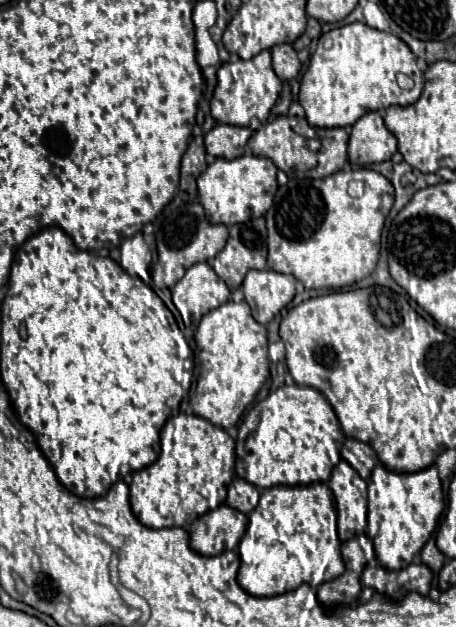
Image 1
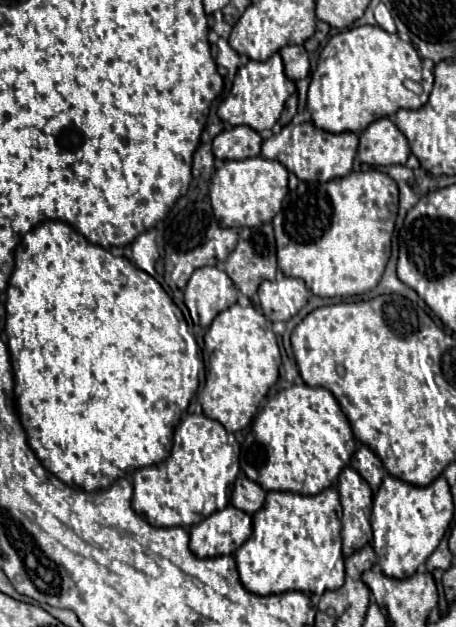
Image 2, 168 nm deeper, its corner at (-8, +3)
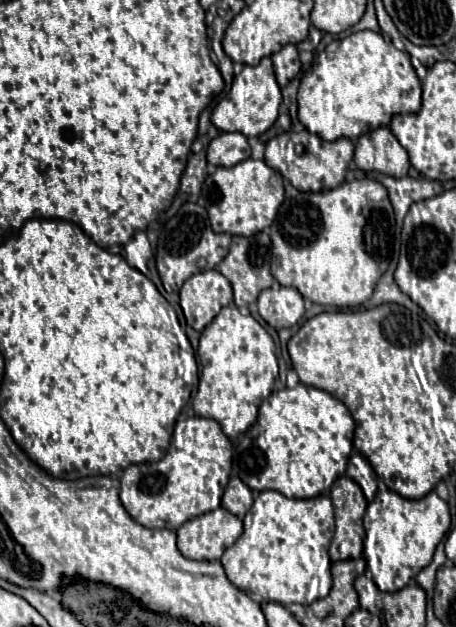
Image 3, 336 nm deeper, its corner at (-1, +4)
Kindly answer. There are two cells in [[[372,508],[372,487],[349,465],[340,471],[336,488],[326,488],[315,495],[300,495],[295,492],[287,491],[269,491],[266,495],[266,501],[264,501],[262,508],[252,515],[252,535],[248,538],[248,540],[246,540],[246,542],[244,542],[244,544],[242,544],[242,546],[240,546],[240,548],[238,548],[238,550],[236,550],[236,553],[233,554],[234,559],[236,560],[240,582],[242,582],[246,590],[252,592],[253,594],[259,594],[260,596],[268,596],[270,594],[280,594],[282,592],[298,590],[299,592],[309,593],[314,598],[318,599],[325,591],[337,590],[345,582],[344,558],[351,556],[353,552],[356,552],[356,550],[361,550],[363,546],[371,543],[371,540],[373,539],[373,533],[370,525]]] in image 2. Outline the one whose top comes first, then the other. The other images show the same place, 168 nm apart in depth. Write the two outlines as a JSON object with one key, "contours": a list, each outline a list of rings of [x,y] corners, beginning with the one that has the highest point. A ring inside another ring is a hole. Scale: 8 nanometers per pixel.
{"contours":[[[[349,465],[340,471],[336,489],[343,509],[340,531],[345,558],[361,550],[373,539],[370,525],[373,491],[368,482]]],[[[335,487],[326,488],[315,495],[295,492],[269,491],[262,508],[252,515],[252,535],[234,553],[239,580],[249,592],[268,596],[298,590],[318,599],[328,590],[337,590],[345,582],[345,561],[342,552],[343,509]]]]}

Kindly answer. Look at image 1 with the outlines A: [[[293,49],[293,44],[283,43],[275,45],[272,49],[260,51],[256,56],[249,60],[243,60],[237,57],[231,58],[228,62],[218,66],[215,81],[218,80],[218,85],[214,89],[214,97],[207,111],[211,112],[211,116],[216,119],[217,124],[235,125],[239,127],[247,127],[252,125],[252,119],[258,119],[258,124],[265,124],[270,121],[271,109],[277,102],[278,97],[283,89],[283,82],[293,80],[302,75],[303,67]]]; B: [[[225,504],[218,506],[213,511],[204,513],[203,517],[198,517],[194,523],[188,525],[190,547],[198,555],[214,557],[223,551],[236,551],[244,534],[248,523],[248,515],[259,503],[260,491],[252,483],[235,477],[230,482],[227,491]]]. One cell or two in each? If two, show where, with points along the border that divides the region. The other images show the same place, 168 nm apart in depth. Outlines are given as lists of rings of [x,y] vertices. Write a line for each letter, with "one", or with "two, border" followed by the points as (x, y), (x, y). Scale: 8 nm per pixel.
A: two, border (269, 50), (271, 68), (282, 82)
B: two, border (225, 504), (236, 509), (247, 515)

